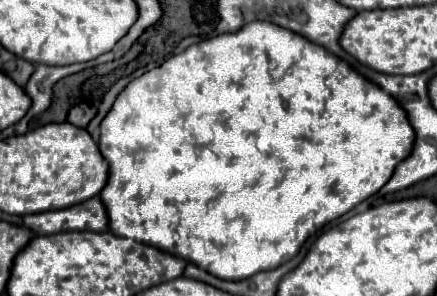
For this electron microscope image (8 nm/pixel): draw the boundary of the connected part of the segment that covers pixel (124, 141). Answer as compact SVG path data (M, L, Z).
M253 22L245 24L235 34L221 34L189 46L181 54L171 56L161 66L131 80L123 88L101 122L99 152L109 164L109 176L99 196L109 216L109 230L115 236L131 238L157 250L165 250L171 256L197 264L201 270L221 280L245 280L257 272L273 270L291 260L299 252L301 244L323 224L343 216L353 206L385 186L395 166L409 156L411 146L413 128L403 108L399 108L399 104L387 92L359 76L325 48L319 48L317 44L293 34L291 30L271 22Z

